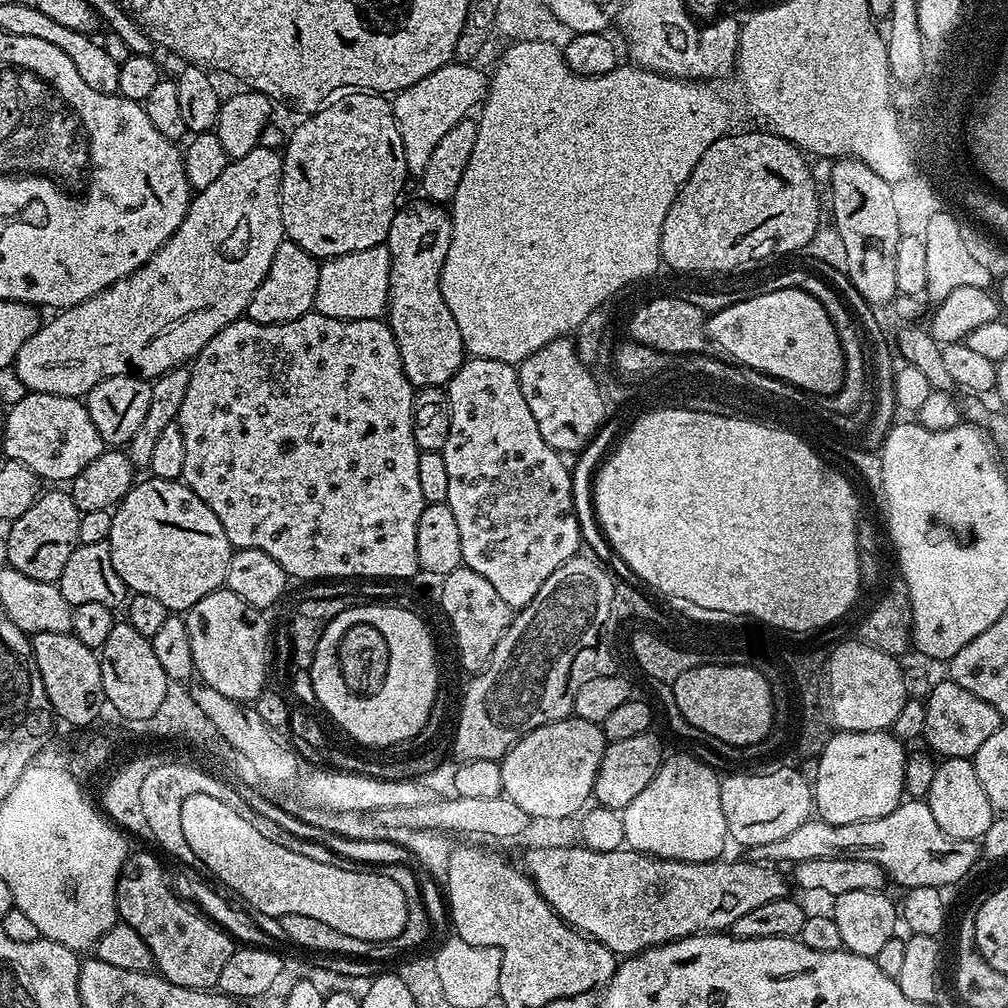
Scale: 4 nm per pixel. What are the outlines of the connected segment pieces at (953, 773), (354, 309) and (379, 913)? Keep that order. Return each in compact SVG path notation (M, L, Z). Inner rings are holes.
M962 756L947 757L935 765L926 802L942 834L950 834L955 840L979 841L994 819L990 798L982 791L982 782L978 782L978 774L974 774L971 759Z
M387 243L325 259L318 274L315 311L339 320L381 319L388 310L391 265Z
M196 793L187 799L187 814L184 817L184 833L188 835L188 844L224 876L224 887L236 893L254 910L267 916L282 917L286 914L307 914L309 918L318 918L318 922L326 922L338 934L346 934L350 938L358 938L370 943L392 939L401 933L406 924L406 897L402 888L391 878L383 877L378 870L342 870L338 866L314 862L303 854L294 854L287 843L279 844L271 840L264 832L259 832L246 817L243 811L235 808L228 812L224 804L216 804L216 800L208 800L208 794Z

